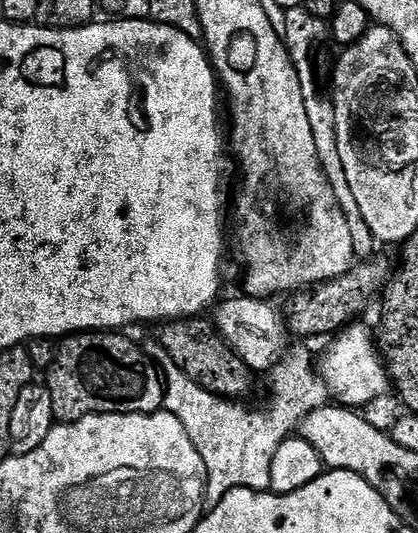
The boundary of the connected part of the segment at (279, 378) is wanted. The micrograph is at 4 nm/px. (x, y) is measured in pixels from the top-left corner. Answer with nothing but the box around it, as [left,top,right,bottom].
[141,340,328,507]

